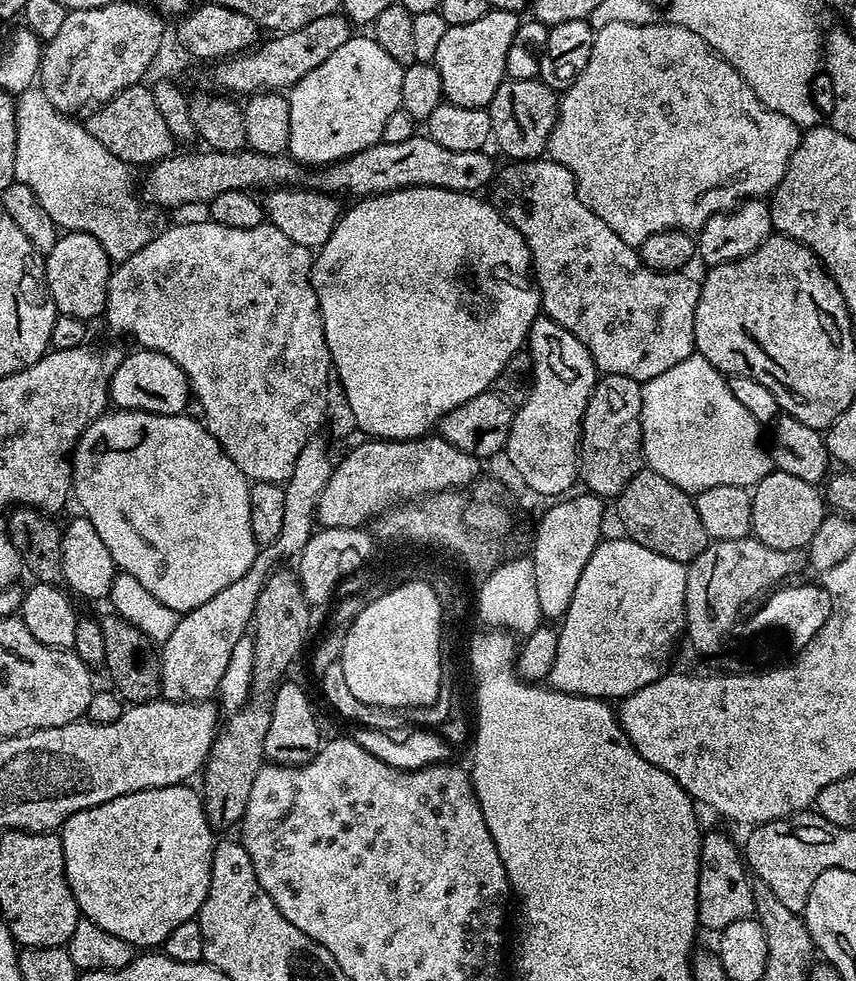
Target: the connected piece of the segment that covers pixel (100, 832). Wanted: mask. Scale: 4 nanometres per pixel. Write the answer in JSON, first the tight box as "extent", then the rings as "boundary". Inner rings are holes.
{"extent":[58,783,214,950],"boundary":[[[182,783],[151,788],[78,810],[58,832],[64,851],[64,873],[81,917],[130,942],[137,950],[163,945],[177,926],[199,913],[210,890],[214,830],[204,813],[201,793],[188,787],[192,786]]]}

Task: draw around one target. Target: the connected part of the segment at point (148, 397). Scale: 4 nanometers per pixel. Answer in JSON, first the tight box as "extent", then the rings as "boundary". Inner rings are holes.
{"extent":[110,350,190,416],"boundary":[[[147,350],[129,351],[124,361],[114,370],[114,378],[110,389],[110,400],[116,408],[142,410],[154,414],[178,416],[190,404],[190,385],[186,374],[166,354]]]}

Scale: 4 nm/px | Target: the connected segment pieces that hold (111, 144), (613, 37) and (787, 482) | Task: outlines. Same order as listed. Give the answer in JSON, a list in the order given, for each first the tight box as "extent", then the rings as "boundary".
[{"extent":[86,83,174,166],"boundary":[[[138,83],[124,88],[95,110],[97,112],[87,113],[86,127],[102,146],[106,146],[106,150],[110,150],[110,154],[114,154],[114,158],[122,158],[122,162],[133,166],[151,166],[173,155],[174,139],[154,104],[151,87]]]},{"extent":[546,22,802,246],"boundary":[[[610,22],[610,26],[595,29],[596,37],[594,50],[590,50],[590,62],[586,62],[586,70],[578,74],[575,82],[569,88],[563,89],[556,110],[556,125],[548,135],[546,149],[550,159],[566,166],[566,170],[574,174],[576,193],[579,194],[580,201],[590,210],[594,210],[594,214],[598,214],[598,218],[602,218],[602,222],[606,222],[606,226],[610,226],[610,230],[614,230],[614,234],[622,238],[622,242],[633,246],[646,242],[650,234],[665,230],[699,233],[700,228],[714,214],[730,212],[745,200],[771,197],[778,182],[782,182],[786,166],[802,135],[802,129],[790,118],[786,118],[786,114],[778,114],[767,108],[742,78],[742,74],[738,74],[738,70],[734,70],[734,66],[730,66],[730,62],[719,56],[705,40],[698,38],[698,34],[671,22],[660,23]]]},{"extent":[751,470,826,550],"boundary":[[[773,470],[754,485],[751,494],[752,535],[757,540],[774,546],[774,550],[807,549],[826,515],[826,500],[817,485],[802,482],[802,478],[794,478],[794,474]]]}]

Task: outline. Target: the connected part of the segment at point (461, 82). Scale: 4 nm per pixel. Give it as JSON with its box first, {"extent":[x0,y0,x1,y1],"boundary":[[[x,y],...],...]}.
{"extent":[434,10,520,108],"boundary":[[[489,10],[470,22],[470,26],[449,26],[438,46],[434,61],[438,78],[442,78],[444,100],[454,106],[487,108],[494,98],[494,90],[506,78],[506,54],[514,34],[520,29],[517,13],[506,10]]]}

